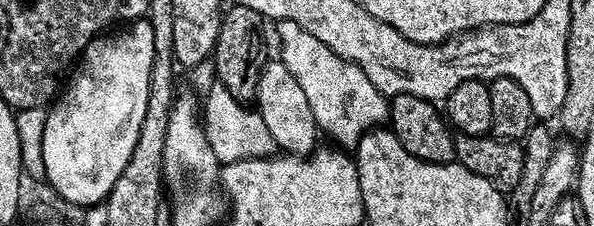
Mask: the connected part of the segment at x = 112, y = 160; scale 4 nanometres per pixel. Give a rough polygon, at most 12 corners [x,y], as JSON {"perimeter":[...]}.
{"perimeter":[[153,25],[91,40],[44,127],[47,182],[102,204],[145,121]]}

